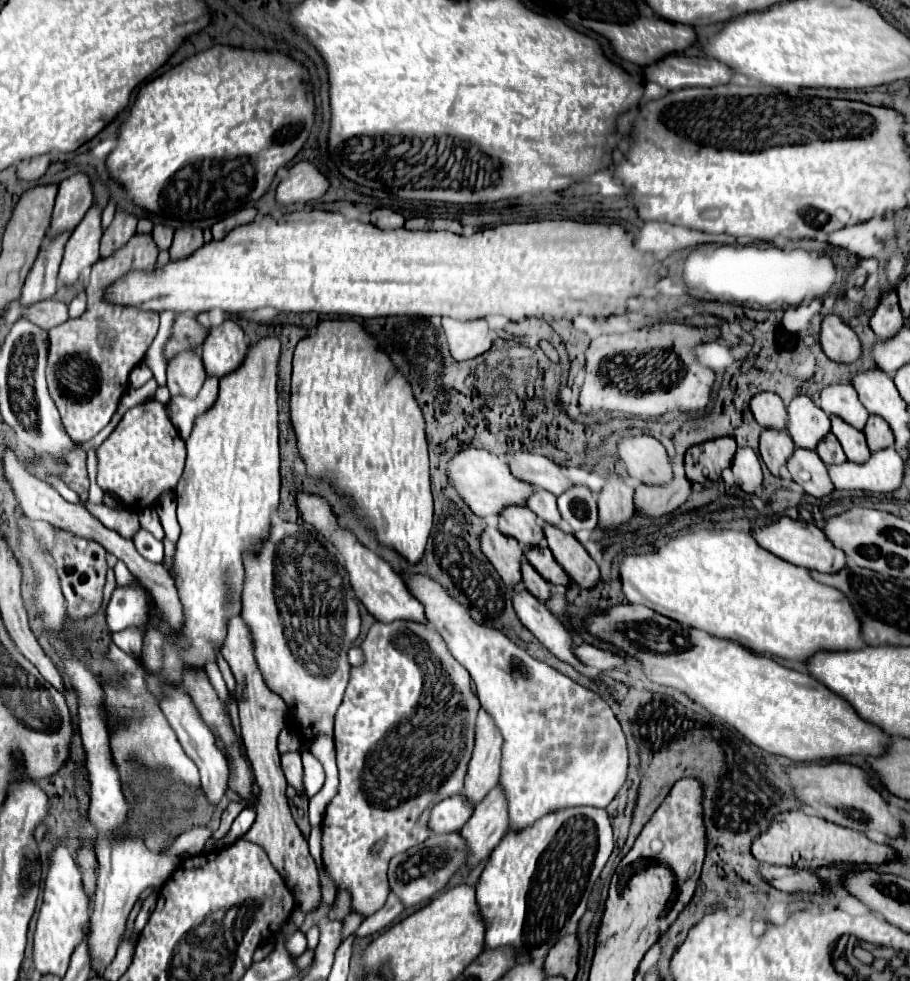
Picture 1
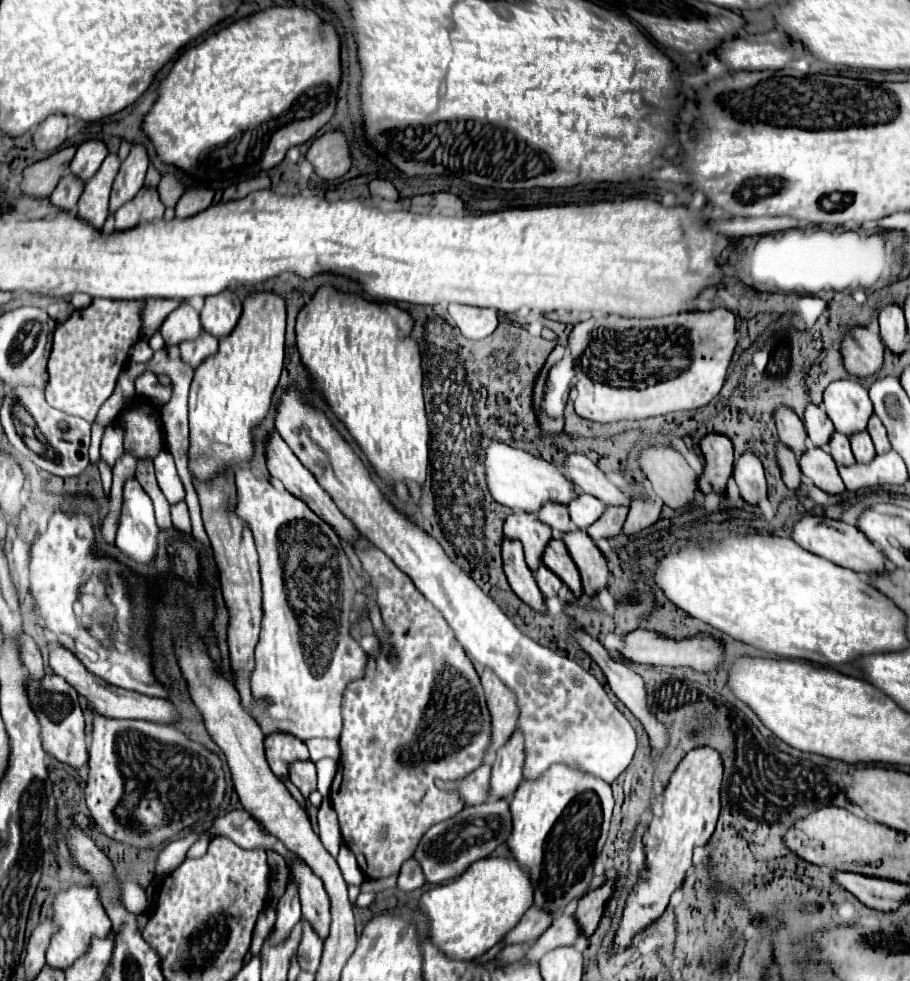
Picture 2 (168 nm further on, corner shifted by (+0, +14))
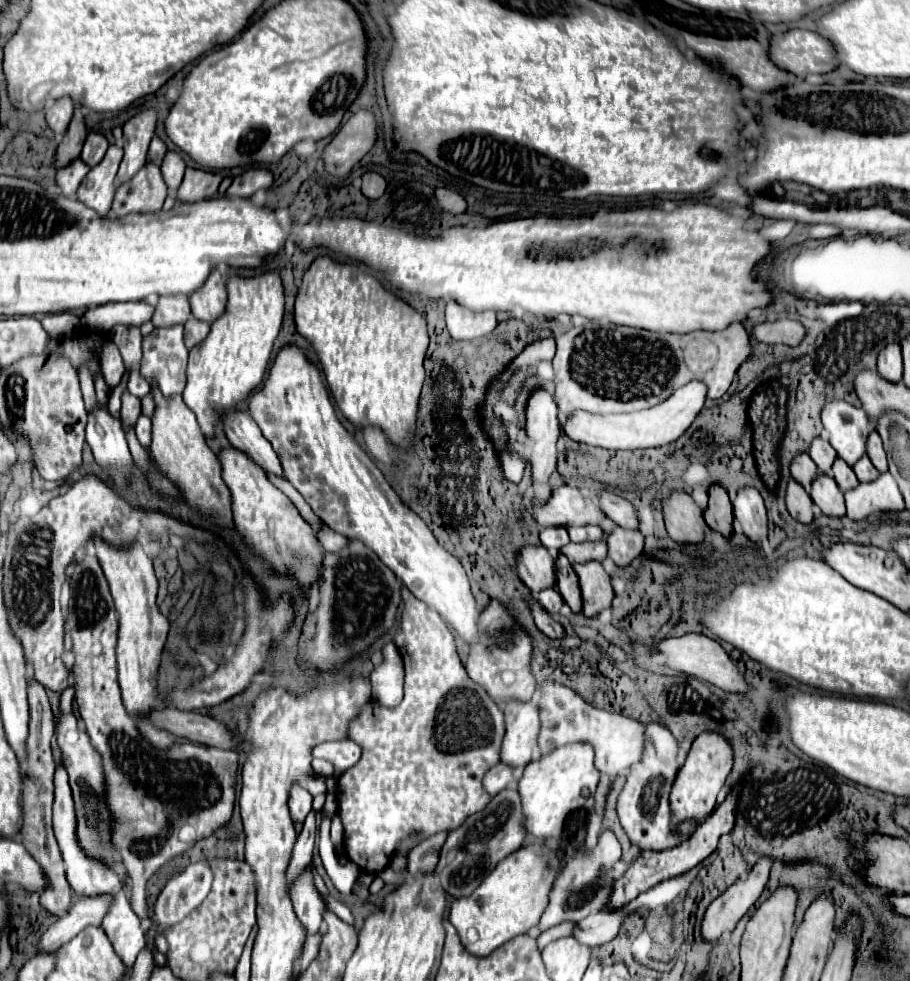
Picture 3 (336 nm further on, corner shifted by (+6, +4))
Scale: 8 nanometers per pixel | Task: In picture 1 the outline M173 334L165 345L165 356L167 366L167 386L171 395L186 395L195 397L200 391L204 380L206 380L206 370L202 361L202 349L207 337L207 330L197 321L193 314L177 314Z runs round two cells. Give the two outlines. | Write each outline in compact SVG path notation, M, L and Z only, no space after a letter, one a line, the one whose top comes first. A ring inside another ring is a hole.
M177 314L172 331L173 334L165 345L166 360L182 351L202 348L208 332L193 314Z
M195 348L177 353L167 360L167 386L172 396L192 398L198 394L207 376L202 354L202 349Z

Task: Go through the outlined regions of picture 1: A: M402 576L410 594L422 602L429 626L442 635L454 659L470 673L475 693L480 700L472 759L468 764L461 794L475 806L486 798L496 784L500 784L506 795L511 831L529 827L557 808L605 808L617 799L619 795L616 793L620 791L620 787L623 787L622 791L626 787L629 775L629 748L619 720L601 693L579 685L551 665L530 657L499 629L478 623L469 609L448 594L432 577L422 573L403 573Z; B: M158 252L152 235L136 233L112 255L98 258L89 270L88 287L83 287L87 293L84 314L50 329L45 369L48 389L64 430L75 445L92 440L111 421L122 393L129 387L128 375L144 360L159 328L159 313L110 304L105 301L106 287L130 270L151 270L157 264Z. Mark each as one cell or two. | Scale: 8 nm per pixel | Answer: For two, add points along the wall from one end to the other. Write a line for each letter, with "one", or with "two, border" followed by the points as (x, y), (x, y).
A: two, border (481, 708), (489, 714), (503, 741), (501, 745), (499, 783)
B: one

